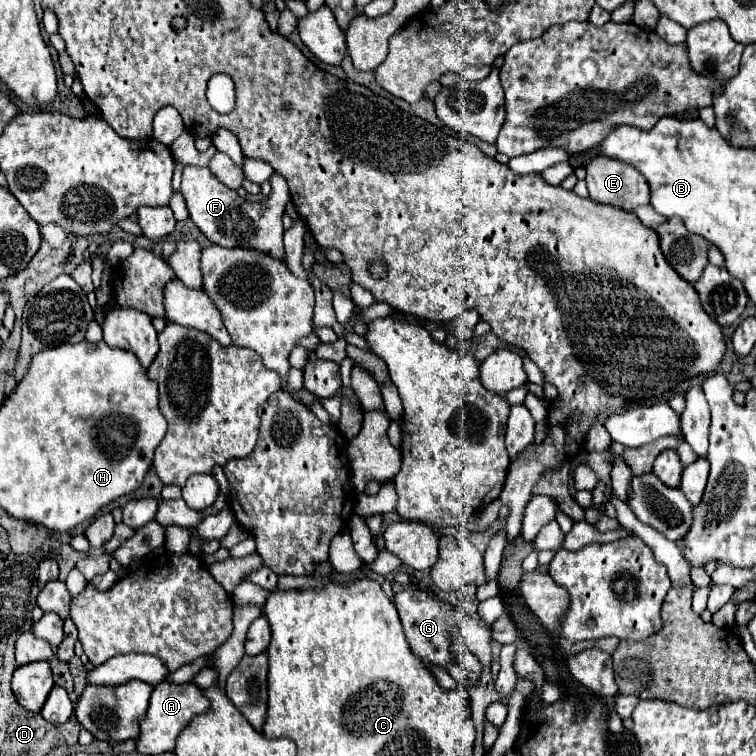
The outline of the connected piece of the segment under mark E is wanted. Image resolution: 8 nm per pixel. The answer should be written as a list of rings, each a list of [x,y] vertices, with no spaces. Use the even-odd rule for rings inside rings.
[[[593,157],[587,165],[589,197],[603,205],[615,205],[625,211],[649,205],[649,185],[631,165],[617,159]]]

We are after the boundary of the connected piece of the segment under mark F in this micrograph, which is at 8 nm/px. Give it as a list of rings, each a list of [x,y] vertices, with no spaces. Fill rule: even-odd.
[[[193,165],[185,167],[183,181],[181,181],[181,193],[187,201],[189,217],[211,243],[229,247],[229,249],[231,247],[255,249],[285,261],[281,217],[283,217],[285,205],[289,203],[289,187],[279,173],[273,173],[271,187],[273,191],[269,199],[261,203],[249,203],[241,199],[235,189],[229,189],[227,185],[223,185],[207,167],[193,167]]]

